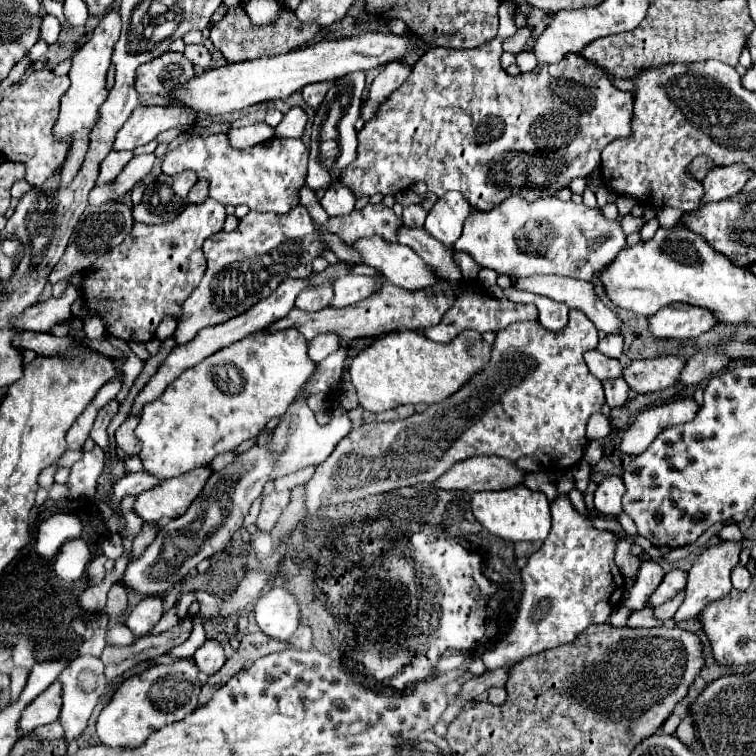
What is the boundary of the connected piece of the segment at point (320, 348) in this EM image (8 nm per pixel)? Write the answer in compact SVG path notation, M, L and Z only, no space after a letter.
M323 333L323 335L309 341L307 355L311 361L319 363L323 357L333 353L337 347L339 347L339 337L335 337L335 333Z

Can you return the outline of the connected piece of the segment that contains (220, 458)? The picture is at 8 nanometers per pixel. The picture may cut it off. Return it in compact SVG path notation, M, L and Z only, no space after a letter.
M230 451L224 454L217 455L208 466L213 471L220 471L223 467L226 467L229 463L232 463L237 457L237 453L234 451Z

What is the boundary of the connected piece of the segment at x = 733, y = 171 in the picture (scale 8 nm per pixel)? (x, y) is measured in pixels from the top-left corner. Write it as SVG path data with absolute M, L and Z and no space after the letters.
M741 163L727 165L727 167L715 167L703 179L705 197L703 197L701 205L705 205L707 201L721 201L725 197L739 193L751 177L753 177L753 171Z

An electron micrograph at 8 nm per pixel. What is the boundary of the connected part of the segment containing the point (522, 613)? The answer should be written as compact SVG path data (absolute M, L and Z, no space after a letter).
M557 495L551 501L551 517L553 525L549 537L521 571L525 591L511 631L483 655L483 663L489 671L511 667L531 655L571 643L593 623L607 623L625 593L625 579L613 561L617 537L609 531L595 529L591 521L573 507L569 495Z

